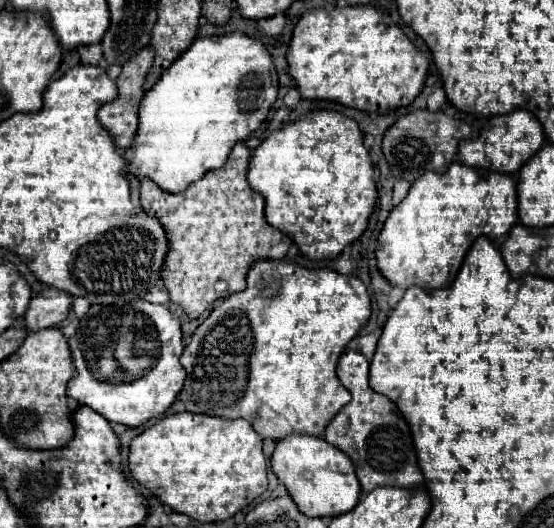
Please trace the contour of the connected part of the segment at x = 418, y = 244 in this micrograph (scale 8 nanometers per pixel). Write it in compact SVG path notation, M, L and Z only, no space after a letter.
M454 162L444 174L426 172L412 184L408 196L386 218L376 242L376 264L382 276L388 278L392 286L400 286L404 290L408 286L420 286L424 290L448 288L454 282L462 260L474 240L480 236L486 236L490 240L504 236L518 220L516 208L516 180L510 174L476 170L462 166L460 162Z

